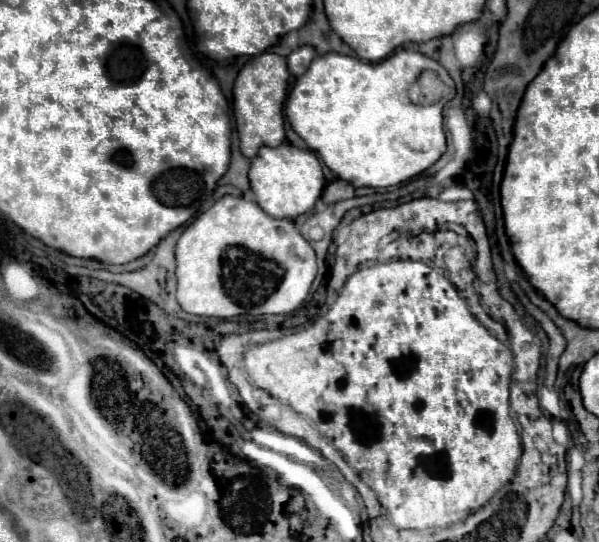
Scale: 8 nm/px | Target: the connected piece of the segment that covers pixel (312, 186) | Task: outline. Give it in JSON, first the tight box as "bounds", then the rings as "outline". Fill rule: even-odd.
{"bounds":[248,142,324,220],"outline":[[[288,142],[276,148],[262,146],[252,160],[248,178],[258,206],[272,218],[294,220],[296,216],[312,210],[324,188],[324,174],[318,156],[312,150],[300,150]]]}

